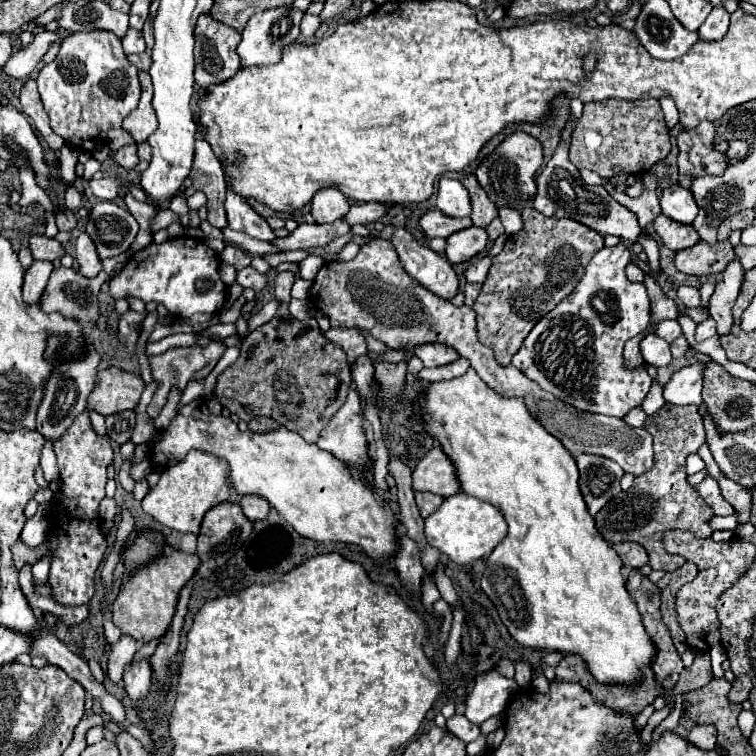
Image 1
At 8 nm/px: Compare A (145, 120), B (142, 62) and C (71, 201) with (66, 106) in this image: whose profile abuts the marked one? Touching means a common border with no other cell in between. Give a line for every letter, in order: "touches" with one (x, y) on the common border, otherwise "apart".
A: touches (137, 102)
B: touches (130, 62)
C: apart

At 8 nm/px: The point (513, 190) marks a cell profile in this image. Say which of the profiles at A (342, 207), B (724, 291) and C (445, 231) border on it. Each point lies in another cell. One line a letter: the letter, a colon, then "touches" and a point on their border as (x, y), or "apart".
A: apart
B: apart
C: apart

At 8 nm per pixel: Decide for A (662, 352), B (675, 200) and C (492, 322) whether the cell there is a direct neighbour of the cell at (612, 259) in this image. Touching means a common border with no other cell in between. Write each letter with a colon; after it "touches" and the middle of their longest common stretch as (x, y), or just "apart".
A: touches (661, 337)
B: apart
C: touches (556, 305)

